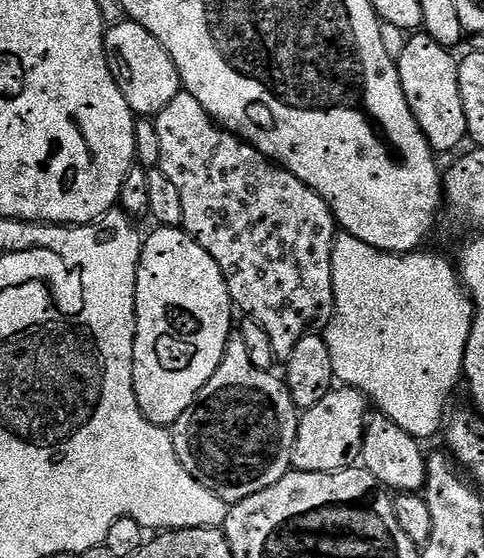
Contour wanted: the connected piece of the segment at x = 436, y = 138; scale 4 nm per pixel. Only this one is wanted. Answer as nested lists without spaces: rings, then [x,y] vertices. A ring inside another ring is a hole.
[[[420,31],[408,37],[406,47],[396,61],[406,103],[410,103],[410,111],[422,135],[426,135],[432,150],[440,155],[447,149],[458,148],[460,140],[468,137],[466,111],[462,107],[460,94],[460,67],[457,58],[452,58],[452,53],[451,48],[440,45]]]

